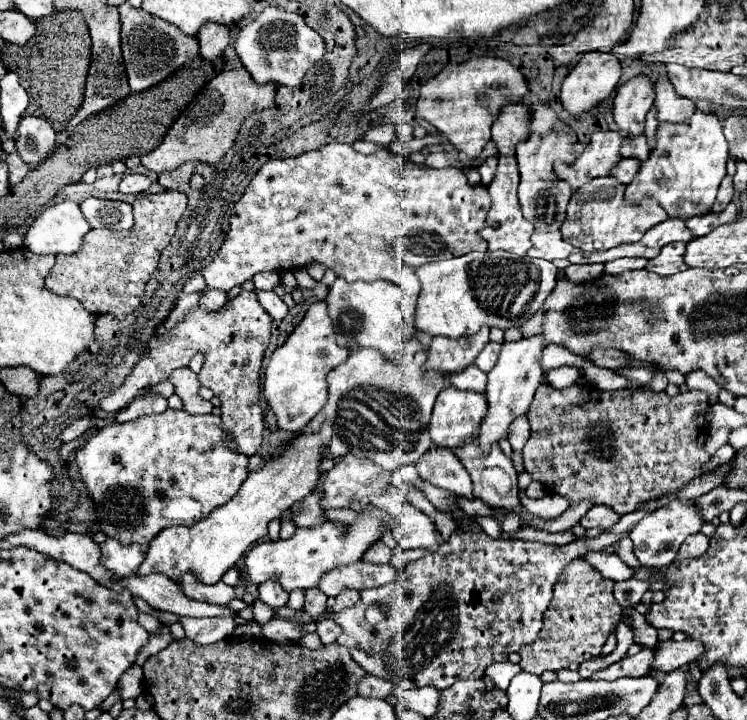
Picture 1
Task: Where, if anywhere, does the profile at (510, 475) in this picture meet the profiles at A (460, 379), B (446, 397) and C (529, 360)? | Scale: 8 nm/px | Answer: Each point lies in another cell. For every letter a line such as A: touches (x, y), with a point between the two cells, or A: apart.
A: apart
B: touches (464, 442)
C: touches (481, 447)

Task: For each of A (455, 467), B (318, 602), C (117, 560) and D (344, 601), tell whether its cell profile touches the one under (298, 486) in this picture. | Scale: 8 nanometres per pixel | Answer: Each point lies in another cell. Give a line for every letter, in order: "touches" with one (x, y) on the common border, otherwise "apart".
A: apart
B: apart
C: touches (142, 562)
D: apart

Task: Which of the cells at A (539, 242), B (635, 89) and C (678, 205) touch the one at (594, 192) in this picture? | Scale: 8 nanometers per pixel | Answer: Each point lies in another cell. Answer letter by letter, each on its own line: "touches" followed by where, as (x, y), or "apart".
A: touches (567, 240)
B: apart
C: touches (644, 199)

